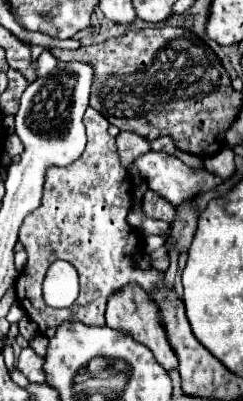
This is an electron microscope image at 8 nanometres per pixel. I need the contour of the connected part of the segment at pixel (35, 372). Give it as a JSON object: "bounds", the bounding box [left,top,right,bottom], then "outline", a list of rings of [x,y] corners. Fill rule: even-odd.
{"bounds":[18,347,46,383],"outline":[[[24,347],[18,357],[18,369],[32,381],[32,383],[44,383],[46,371],[44,371],[46,359],[36,355],[32,347]]]}

